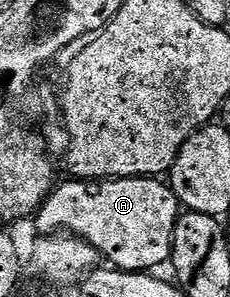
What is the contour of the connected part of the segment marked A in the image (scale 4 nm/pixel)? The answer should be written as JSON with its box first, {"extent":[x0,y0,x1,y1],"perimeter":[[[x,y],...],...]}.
{"extent":[34,178,181,272],"perimeter":[[[154,178],[70,180],[56,185],[34,215],[43,236],[62,232],[82,238],[112,267],[128,272],[151,272],[171,261],[173,232],[181,213],[179,197],[166,181]]]}

